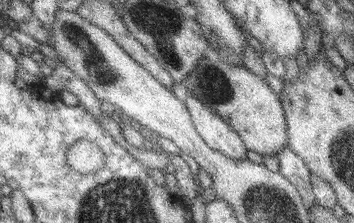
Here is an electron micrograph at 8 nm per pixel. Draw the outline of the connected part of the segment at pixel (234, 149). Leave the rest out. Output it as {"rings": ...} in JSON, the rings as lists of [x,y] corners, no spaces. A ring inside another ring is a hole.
{"rings":[[[187,94],[186,106],[191,112],[195,128],[208,146],[234,160],[248,158],[248,149],[243,138],[226,119],[222,119],[218,113],[208,108],[194,95]]]}

